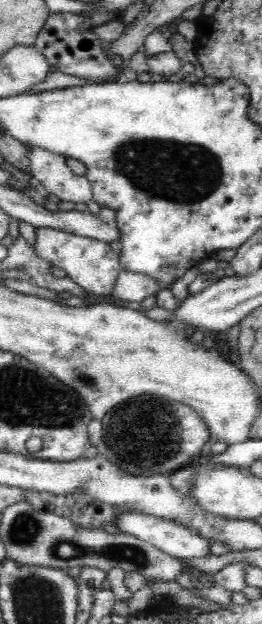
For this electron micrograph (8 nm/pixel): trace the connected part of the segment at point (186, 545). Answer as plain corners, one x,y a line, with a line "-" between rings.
119,512
115,514
115,526
119,532
152,544
173,558
201,558
209,555
209,541
181,523
143,513

